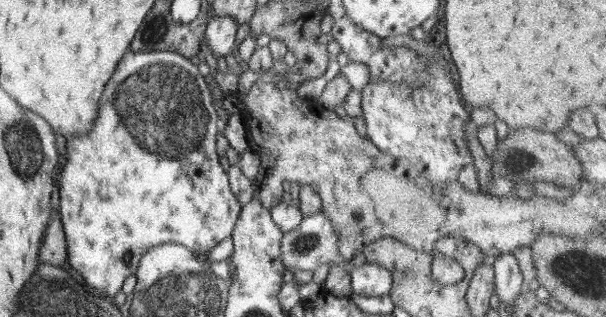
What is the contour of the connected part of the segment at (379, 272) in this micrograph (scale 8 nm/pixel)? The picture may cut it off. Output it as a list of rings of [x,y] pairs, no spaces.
[[[361,260],[351,270],[351,285],[353,293],[375,297],[388,295],[392,288],[391,272],[374,262]]]

